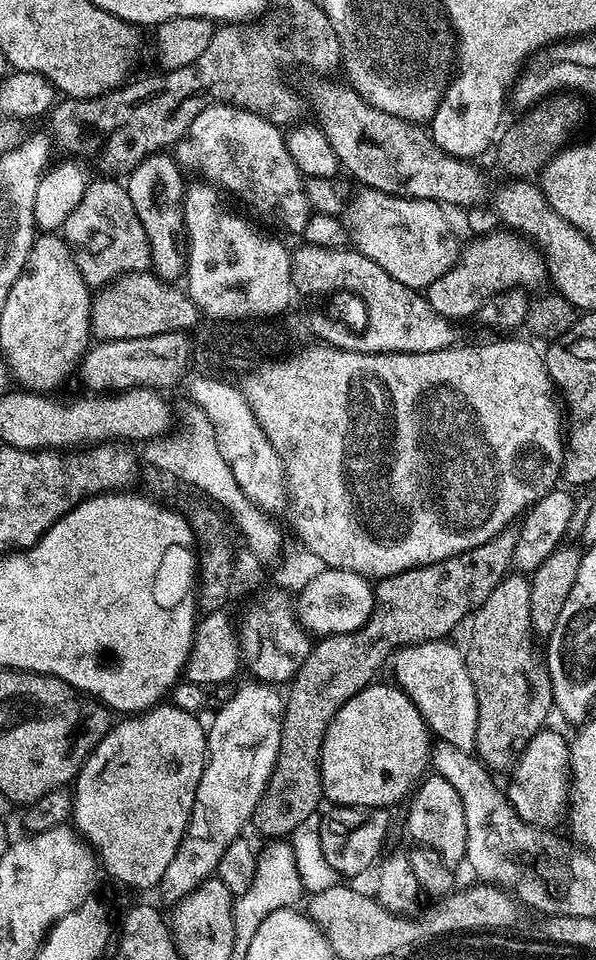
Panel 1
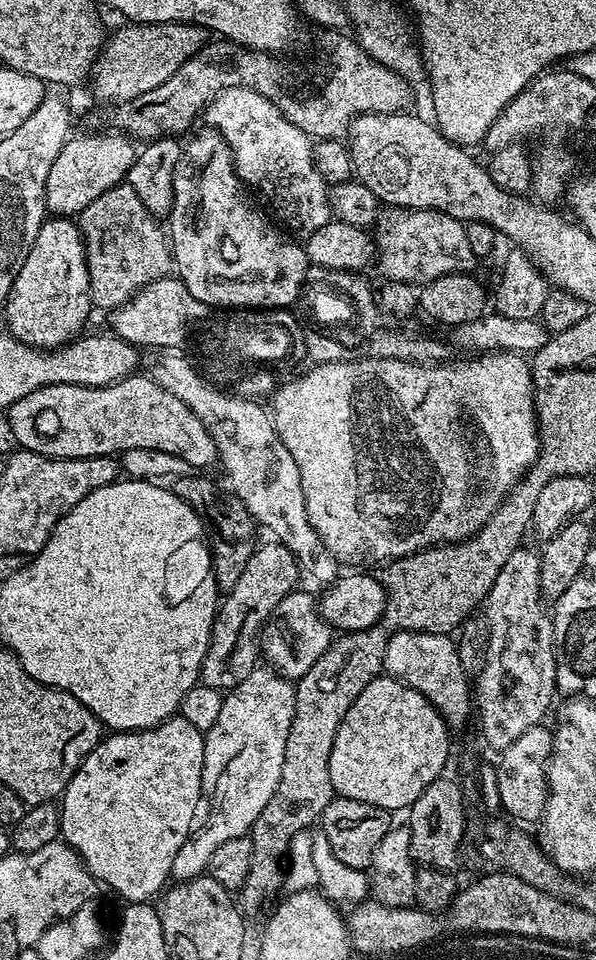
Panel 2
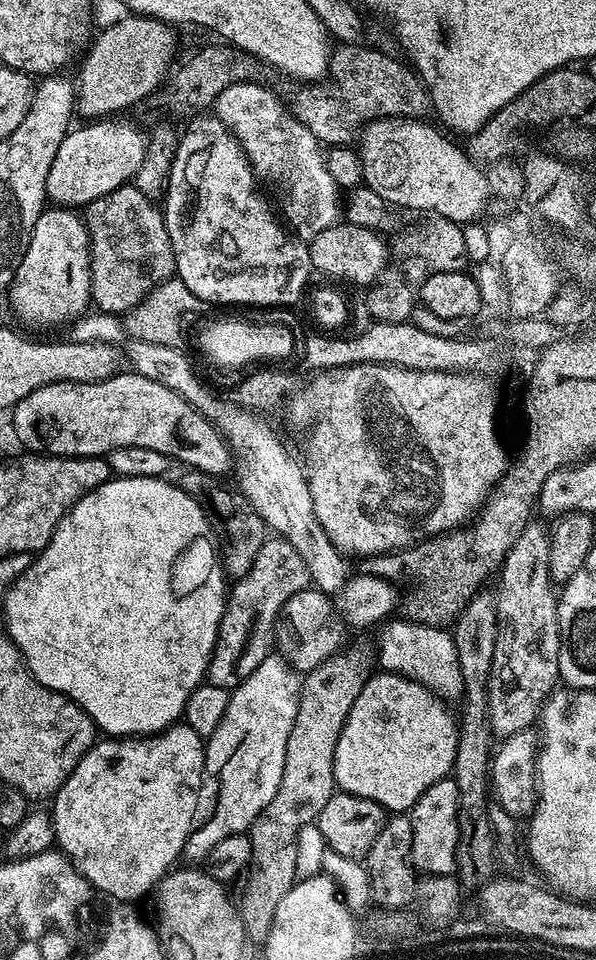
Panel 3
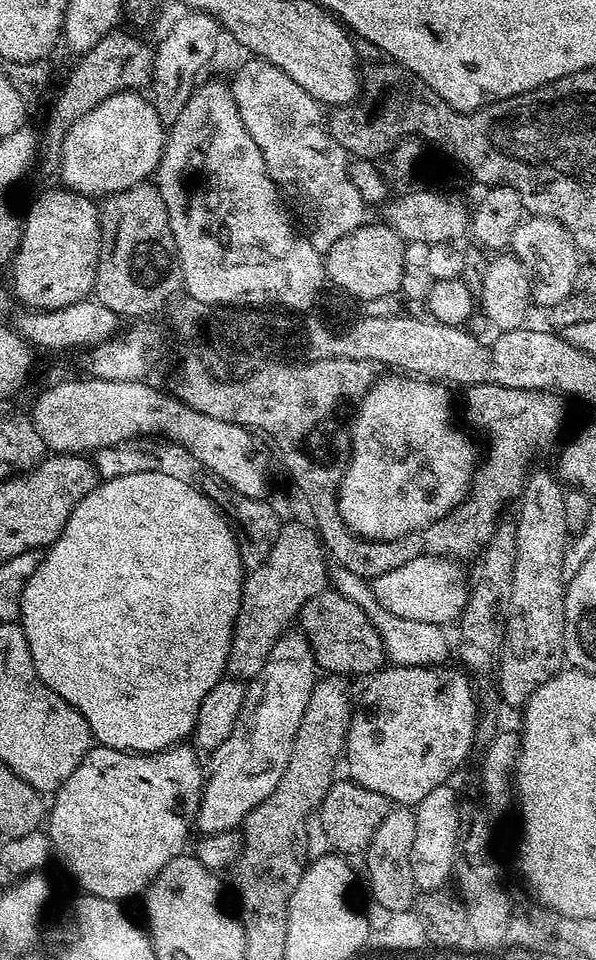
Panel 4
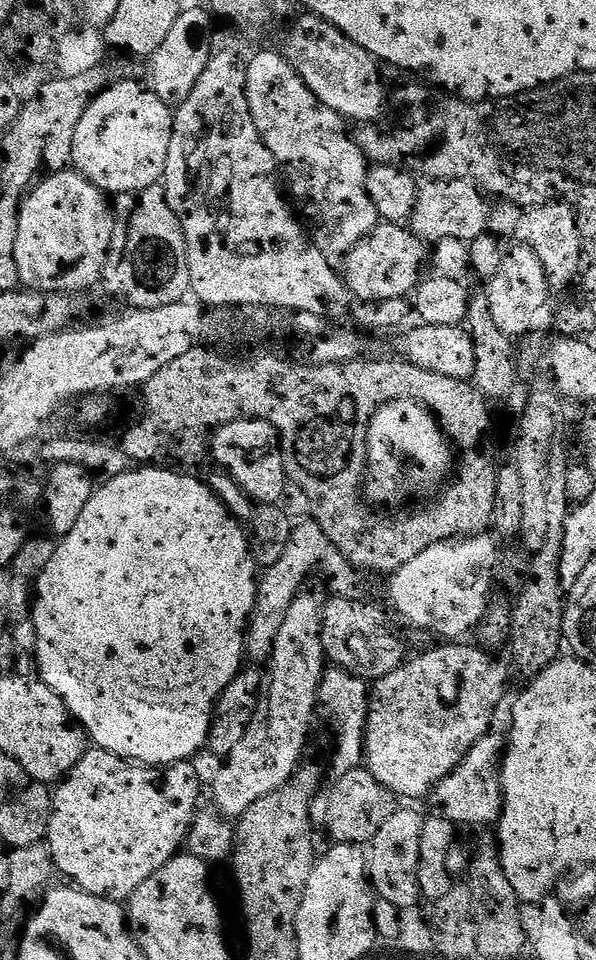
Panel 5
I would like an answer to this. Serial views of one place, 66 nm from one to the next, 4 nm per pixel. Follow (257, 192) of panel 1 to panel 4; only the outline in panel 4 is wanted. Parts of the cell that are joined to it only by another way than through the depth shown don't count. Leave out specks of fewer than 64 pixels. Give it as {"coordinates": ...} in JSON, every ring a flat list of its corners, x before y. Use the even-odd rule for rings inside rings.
{"coordinates":[[248,58,237,70,236,81,231,81,230,87,250,138,262,150,270,178,294,212,296,207,295,215,298,220,300,215,299,223,308,227,306,235,314,250,326,253,338,238,358,230,366,220,366,205,348,173,349,157,327,131,320,130,316,136,315,130,308,128,308,124,325,123,320,101,306,94,290,74,259,58]]}

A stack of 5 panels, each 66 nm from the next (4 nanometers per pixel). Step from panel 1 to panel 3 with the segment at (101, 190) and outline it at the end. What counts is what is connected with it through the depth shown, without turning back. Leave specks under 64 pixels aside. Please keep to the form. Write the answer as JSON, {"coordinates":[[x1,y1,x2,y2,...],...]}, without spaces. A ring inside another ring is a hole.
{"coordinates":[[135,183,123,184,118,190,90,202,83,213,88,225,88,241,92,247,92,299,99,311,127,314,141,304,160,284,176,276,176,259,166,234,164,213,152,205,153,197,136,188]]}

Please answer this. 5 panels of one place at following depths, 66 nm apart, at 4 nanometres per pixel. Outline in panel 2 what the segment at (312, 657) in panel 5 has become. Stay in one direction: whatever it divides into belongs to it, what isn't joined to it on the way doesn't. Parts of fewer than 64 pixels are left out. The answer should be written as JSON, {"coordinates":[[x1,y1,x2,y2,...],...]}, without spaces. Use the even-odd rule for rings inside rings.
{"coordinates":[[257,666,250,674,246,674,246,678,242,678,242,682,237,688,231,689,223,697,221,702,221,710,218,713,218,720,206,732,204,737,204,787,205,793,212,792,212,797,207,797,206,808,208,804,208,817,204,820,204,825,197,827,195,831,189,835,188,840,182,846,182,850,178,850,178,854,174,854,174,866,172,867,171,879,193,880,195,876,205,875,208,871,208,863,210,858,214,858,214,850,218,850,218,846,222,846,222,842,230,842,230,838,238,838,239,836,247,836,252,831,254,822,258,818,258,814,262,814,262,810,266,810,266,802,270,802,270,798,274,798,276,787,278,786,278,778,282,774,282,762,286,754,286,734,290,730,290,722,294,718,294,702,296,701,296,686,293,681,287,680,286,677,280,675,275,668,271,666]]}

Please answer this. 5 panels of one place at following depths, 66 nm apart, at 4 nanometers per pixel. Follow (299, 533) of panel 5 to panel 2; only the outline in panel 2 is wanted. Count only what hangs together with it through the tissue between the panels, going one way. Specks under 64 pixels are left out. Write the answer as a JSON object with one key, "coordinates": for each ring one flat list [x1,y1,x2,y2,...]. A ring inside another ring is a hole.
{"coordinates":[[261,543,256,547,236,585,227,589,225,596,228,597,219,601,212,627,212,641,206,650,206,658,202,658,201,685,231,690,239,686,246,674,257,668,262,656,260,634,264,630,264,623,270,618,274,606,278,606,278,602,282,602,282,598,286,598,286,594,297,587,296,579,302,576,302,569,296,563,294,554,284,544,271,543]]}

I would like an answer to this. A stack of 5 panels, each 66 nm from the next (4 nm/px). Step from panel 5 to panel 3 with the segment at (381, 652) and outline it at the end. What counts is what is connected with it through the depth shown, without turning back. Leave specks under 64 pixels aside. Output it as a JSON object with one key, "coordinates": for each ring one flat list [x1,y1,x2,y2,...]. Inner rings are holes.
{"coordinates":[[315,586,302,589,280,612,276,621,276,644,289,663,301,674,313,672,322,662,332,659,344,644,346,620,338,611,333,597]]}

